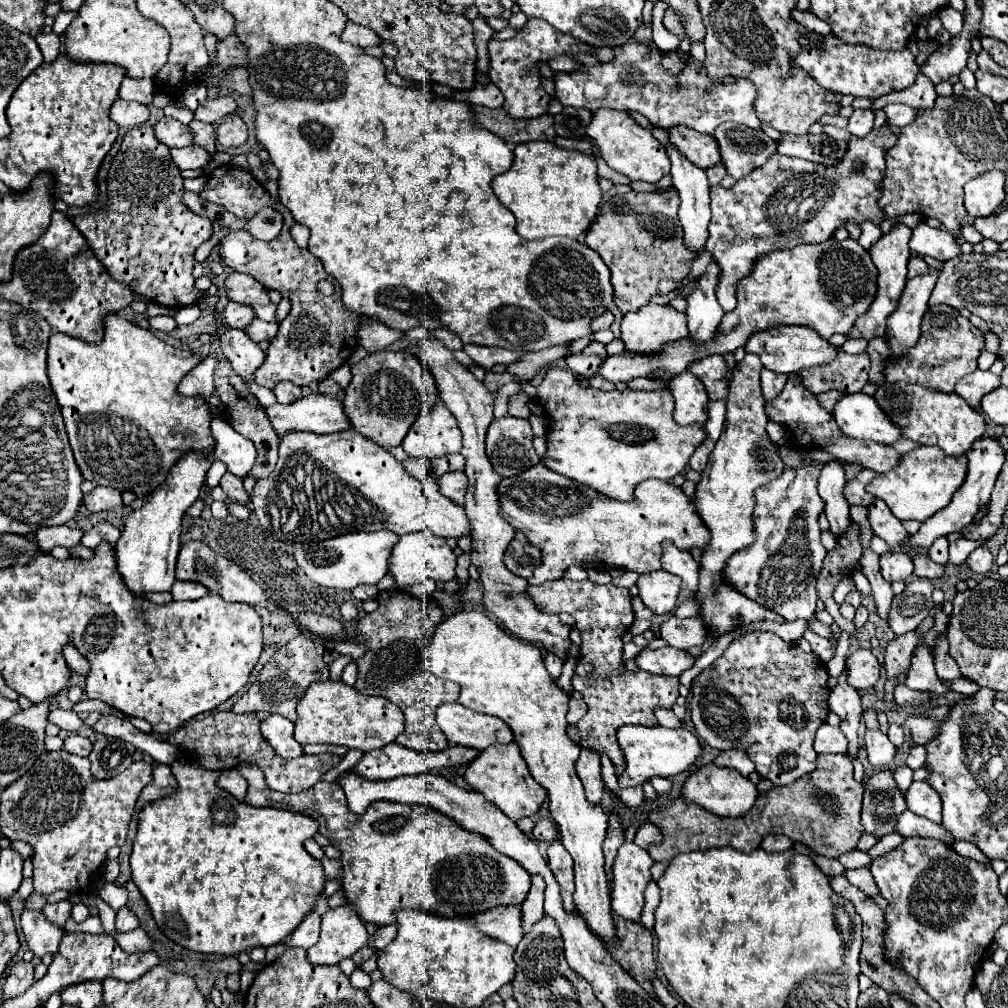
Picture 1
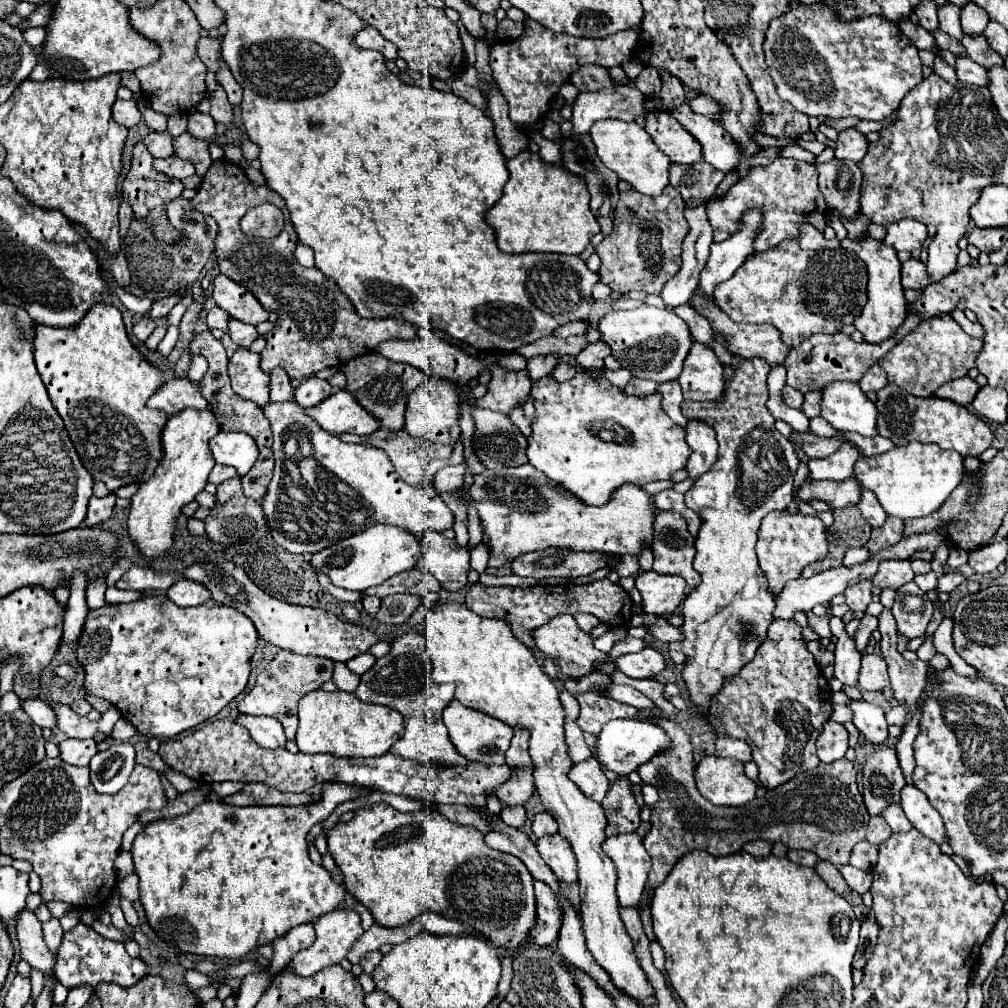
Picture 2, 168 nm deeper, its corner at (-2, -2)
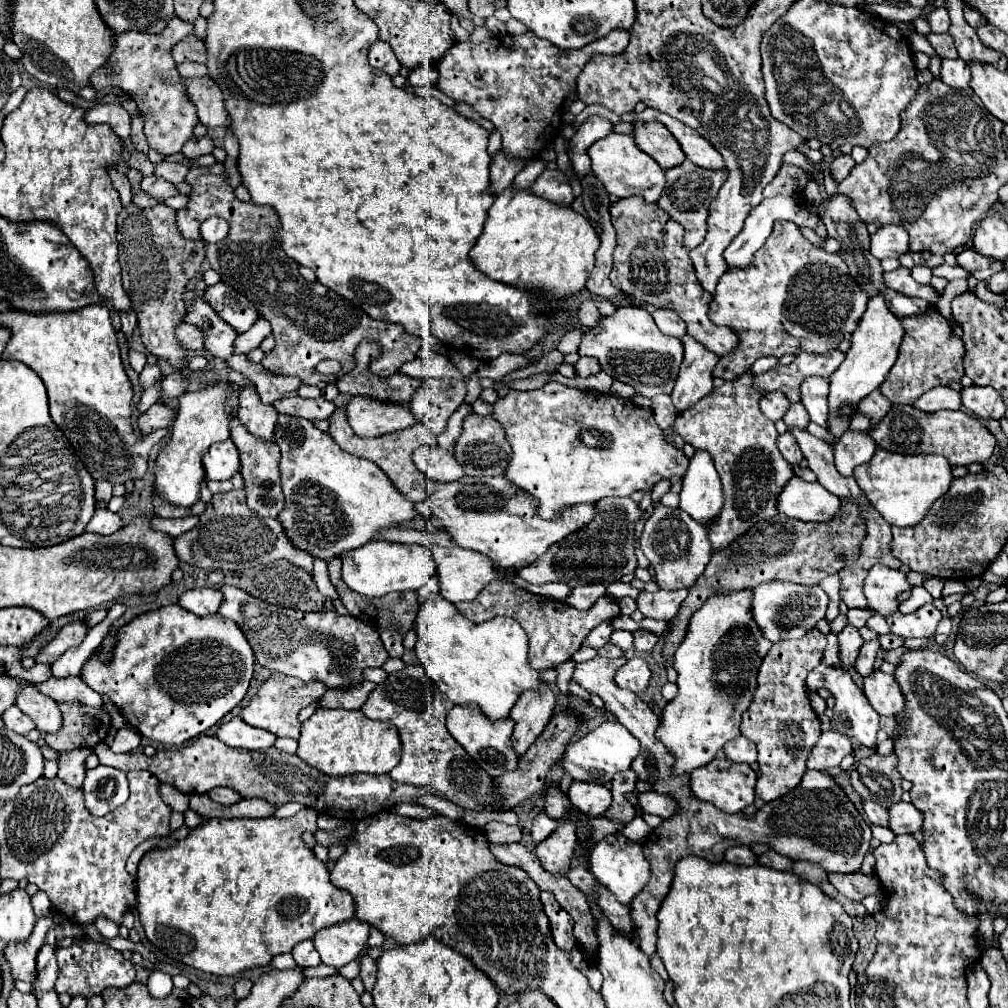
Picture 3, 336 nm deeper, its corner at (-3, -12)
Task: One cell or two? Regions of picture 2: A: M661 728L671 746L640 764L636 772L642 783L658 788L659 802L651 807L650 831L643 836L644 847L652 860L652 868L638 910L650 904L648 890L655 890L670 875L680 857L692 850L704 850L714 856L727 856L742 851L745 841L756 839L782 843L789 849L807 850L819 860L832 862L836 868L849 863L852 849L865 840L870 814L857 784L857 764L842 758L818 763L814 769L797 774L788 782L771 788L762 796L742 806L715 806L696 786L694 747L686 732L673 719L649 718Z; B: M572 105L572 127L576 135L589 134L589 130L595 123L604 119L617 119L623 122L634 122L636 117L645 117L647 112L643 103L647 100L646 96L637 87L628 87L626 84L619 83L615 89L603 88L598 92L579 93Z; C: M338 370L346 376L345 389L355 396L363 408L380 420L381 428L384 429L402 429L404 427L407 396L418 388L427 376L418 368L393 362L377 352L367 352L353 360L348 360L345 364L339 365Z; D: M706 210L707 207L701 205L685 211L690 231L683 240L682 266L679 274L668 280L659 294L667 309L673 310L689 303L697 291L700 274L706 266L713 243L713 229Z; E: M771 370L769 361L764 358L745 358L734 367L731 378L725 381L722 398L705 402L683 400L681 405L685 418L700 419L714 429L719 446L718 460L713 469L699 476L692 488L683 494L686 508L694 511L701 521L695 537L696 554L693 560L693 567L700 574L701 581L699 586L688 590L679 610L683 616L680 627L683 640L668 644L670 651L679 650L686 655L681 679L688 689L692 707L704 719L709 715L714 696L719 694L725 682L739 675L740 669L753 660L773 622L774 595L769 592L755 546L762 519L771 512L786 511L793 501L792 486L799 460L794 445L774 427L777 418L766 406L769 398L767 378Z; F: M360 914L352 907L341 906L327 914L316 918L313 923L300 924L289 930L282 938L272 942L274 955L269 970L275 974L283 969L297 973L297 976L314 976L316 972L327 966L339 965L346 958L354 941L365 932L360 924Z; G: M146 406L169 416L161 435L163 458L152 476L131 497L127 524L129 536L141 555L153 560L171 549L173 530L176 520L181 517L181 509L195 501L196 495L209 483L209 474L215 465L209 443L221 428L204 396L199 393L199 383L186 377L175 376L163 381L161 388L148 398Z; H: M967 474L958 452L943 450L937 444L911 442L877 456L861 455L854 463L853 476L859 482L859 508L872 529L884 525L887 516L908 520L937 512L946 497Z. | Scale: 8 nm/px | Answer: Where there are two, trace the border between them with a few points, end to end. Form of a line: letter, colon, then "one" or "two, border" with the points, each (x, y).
A: one
B: one
C: one
D: one
E: one
F: two, border (313, 923), (315, 939), (307, 947), (298, 951), (285, 964), (285, 968)
G: two, border (208, 410), (184, 407), (169, 417)
H: two, border (859, 485), (867, 487), (873, 493), (887, 515)

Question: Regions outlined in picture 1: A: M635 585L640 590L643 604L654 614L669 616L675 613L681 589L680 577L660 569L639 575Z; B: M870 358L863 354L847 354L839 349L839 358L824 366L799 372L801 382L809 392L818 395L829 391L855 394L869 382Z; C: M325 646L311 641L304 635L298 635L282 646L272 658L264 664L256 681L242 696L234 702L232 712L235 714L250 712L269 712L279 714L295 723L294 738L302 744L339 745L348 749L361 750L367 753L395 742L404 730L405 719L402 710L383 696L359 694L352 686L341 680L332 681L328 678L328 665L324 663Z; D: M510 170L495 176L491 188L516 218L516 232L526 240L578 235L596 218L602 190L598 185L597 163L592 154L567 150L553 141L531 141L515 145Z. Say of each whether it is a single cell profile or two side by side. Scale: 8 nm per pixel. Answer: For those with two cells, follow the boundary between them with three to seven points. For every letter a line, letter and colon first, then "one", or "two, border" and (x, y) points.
A: one
B: one
C: two, border (328, 679), (315, 681), (303, 693), (296, 705), (295, 723)
D: one

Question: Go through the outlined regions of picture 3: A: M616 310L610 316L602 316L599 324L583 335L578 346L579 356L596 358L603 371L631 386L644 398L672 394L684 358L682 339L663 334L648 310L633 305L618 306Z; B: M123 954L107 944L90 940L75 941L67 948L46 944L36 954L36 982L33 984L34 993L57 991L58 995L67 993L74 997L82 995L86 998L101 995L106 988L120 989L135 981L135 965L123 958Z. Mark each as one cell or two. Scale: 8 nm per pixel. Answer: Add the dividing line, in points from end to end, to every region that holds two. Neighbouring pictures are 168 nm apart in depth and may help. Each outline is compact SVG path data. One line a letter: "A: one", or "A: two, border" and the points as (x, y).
A: one
B: two, border (57, 947), (55, 956), (58, 971), (54, 988)

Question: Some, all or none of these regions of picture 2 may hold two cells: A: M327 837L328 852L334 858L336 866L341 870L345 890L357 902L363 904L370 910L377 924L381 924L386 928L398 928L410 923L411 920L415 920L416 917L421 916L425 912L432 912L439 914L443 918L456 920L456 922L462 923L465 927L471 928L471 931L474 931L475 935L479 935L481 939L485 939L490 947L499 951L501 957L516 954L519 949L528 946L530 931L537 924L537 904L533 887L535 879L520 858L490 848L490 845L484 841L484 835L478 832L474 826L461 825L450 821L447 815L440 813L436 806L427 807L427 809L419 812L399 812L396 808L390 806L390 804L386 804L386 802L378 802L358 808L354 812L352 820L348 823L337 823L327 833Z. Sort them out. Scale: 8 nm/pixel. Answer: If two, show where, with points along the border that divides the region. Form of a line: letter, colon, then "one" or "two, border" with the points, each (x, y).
A: one

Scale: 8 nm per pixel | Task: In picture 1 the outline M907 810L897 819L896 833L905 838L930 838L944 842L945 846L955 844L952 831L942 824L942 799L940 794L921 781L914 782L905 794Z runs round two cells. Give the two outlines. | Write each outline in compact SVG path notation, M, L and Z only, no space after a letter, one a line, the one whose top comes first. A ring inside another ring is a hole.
M912 781L905 799L907 810L936 824L942 823L942 799L930 784L925 781Z
M904 810L897 819L896 833L900 833L905 838L930 838L939 842L944 842L945 846L955 844L956 838L952 831L943 826L942 823L936 824L928 818L920 817L910 810Z

